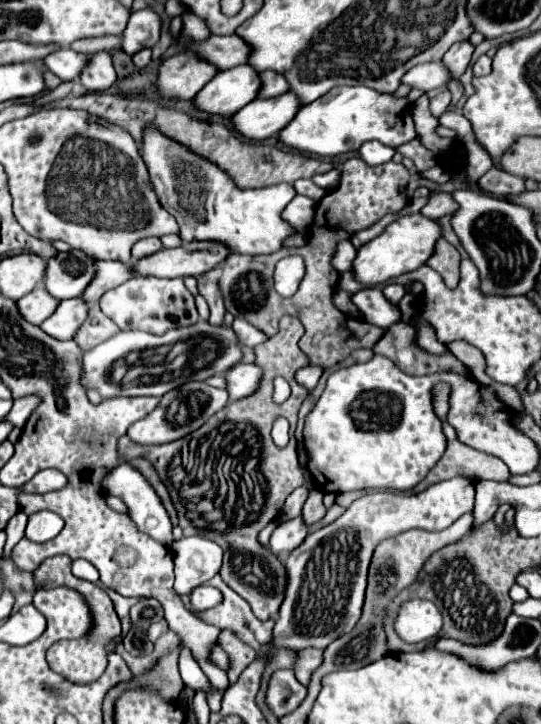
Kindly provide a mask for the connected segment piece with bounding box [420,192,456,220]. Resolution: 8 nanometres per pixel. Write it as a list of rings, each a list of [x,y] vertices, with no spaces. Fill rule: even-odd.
[[[440,192],[440,194],[432,196],[432,198],[428,200],[428,204],[426,204],[420,212],[426,214],[428,218],[436,220],[436,218],[440,218],[440,216],[444,216],[444,214],[452,214],[454,208],[456,208],[456,206],[454,206],[452,196],[448,196],[446,192]]]

